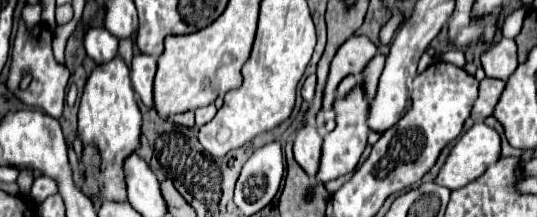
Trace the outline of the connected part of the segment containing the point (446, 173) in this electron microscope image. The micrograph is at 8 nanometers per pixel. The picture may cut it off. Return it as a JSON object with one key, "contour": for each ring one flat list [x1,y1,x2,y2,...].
{"contour":[[475,122,467,132,463,132,463,134,457,138,457,142,455,142,455,146,451,148,445,164,441,166,435,182,437,182,439,186,449,188,449,190,463,188,463,186,467,186,469,182,477,180,491,164,495,164,495,162,499,160,499,152,501,152,501,138,499,138,499,134,497,134,493,128,489,128,487,124]]}

